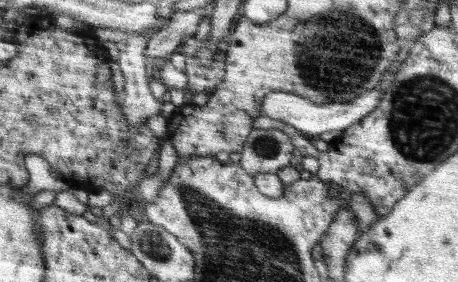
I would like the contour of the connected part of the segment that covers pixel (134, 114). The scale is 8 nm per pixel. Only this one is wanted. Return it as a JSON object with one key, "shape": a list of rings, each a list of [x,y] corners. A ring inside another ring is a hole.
{"shape":[[[93,27],[91,30],[97,39],[113,41],[120,51],[119,58],[116,62],[119,63],[121,73],[125,77],[125,89],[122,96],[122,104],[126,125],[131,130],[137,130],[145,125],[152,115],[161,115],[163,104],[157,102],[157,99],[155,99],[150,91],[148,76],[146,75],[146,60],[144,59],[147,42],[149,42],[151,35],[154,35],[153,30],[157,31],[157,27],[153,27],[153,29],[151,29],[151,31],[147,31],[147,33],[138,33],[135,31],[124,32],[115,28],[97,27]]]}

